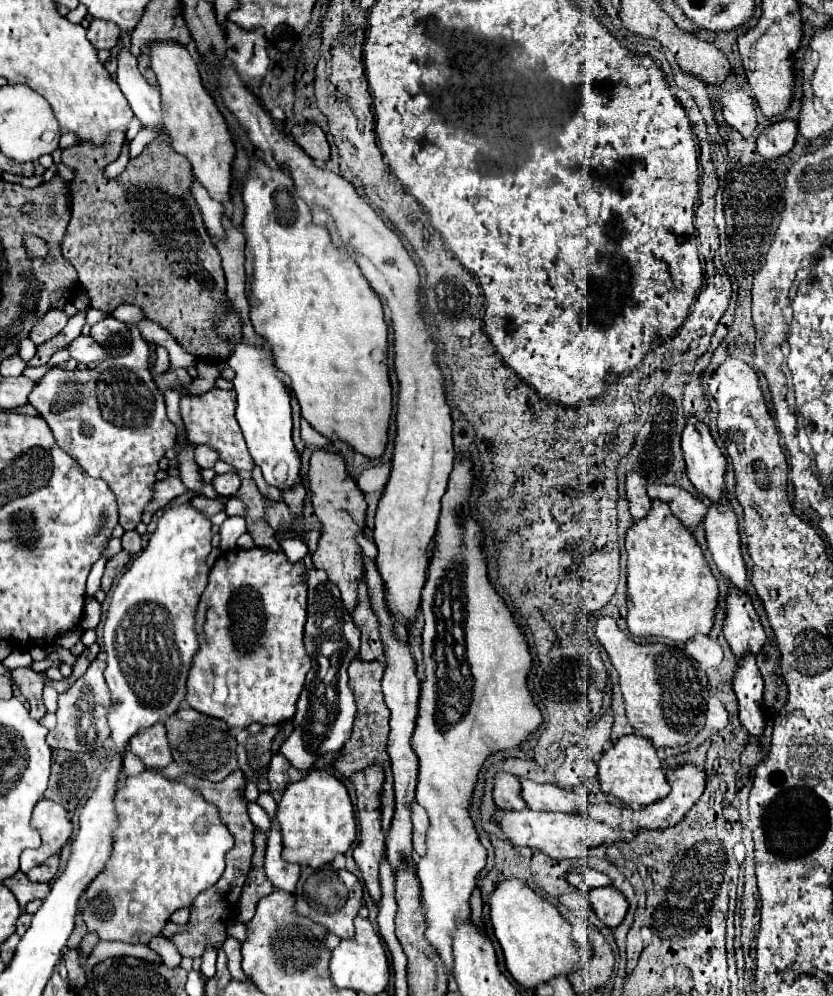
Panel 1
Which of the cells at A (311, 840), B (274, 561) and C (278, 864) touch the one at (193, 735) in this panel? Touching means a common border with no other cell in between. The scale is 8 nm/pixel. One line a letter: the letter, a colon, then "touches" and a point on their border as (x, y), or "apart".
A: apart
B: touches (210, 715)
C: apart

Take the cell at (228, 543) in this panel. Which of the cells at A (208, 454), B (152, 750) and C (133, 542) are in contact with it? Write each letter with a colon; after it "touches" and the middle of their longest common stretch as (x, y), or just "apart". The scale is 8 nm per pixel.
A: apart
B: apart
C: apart

